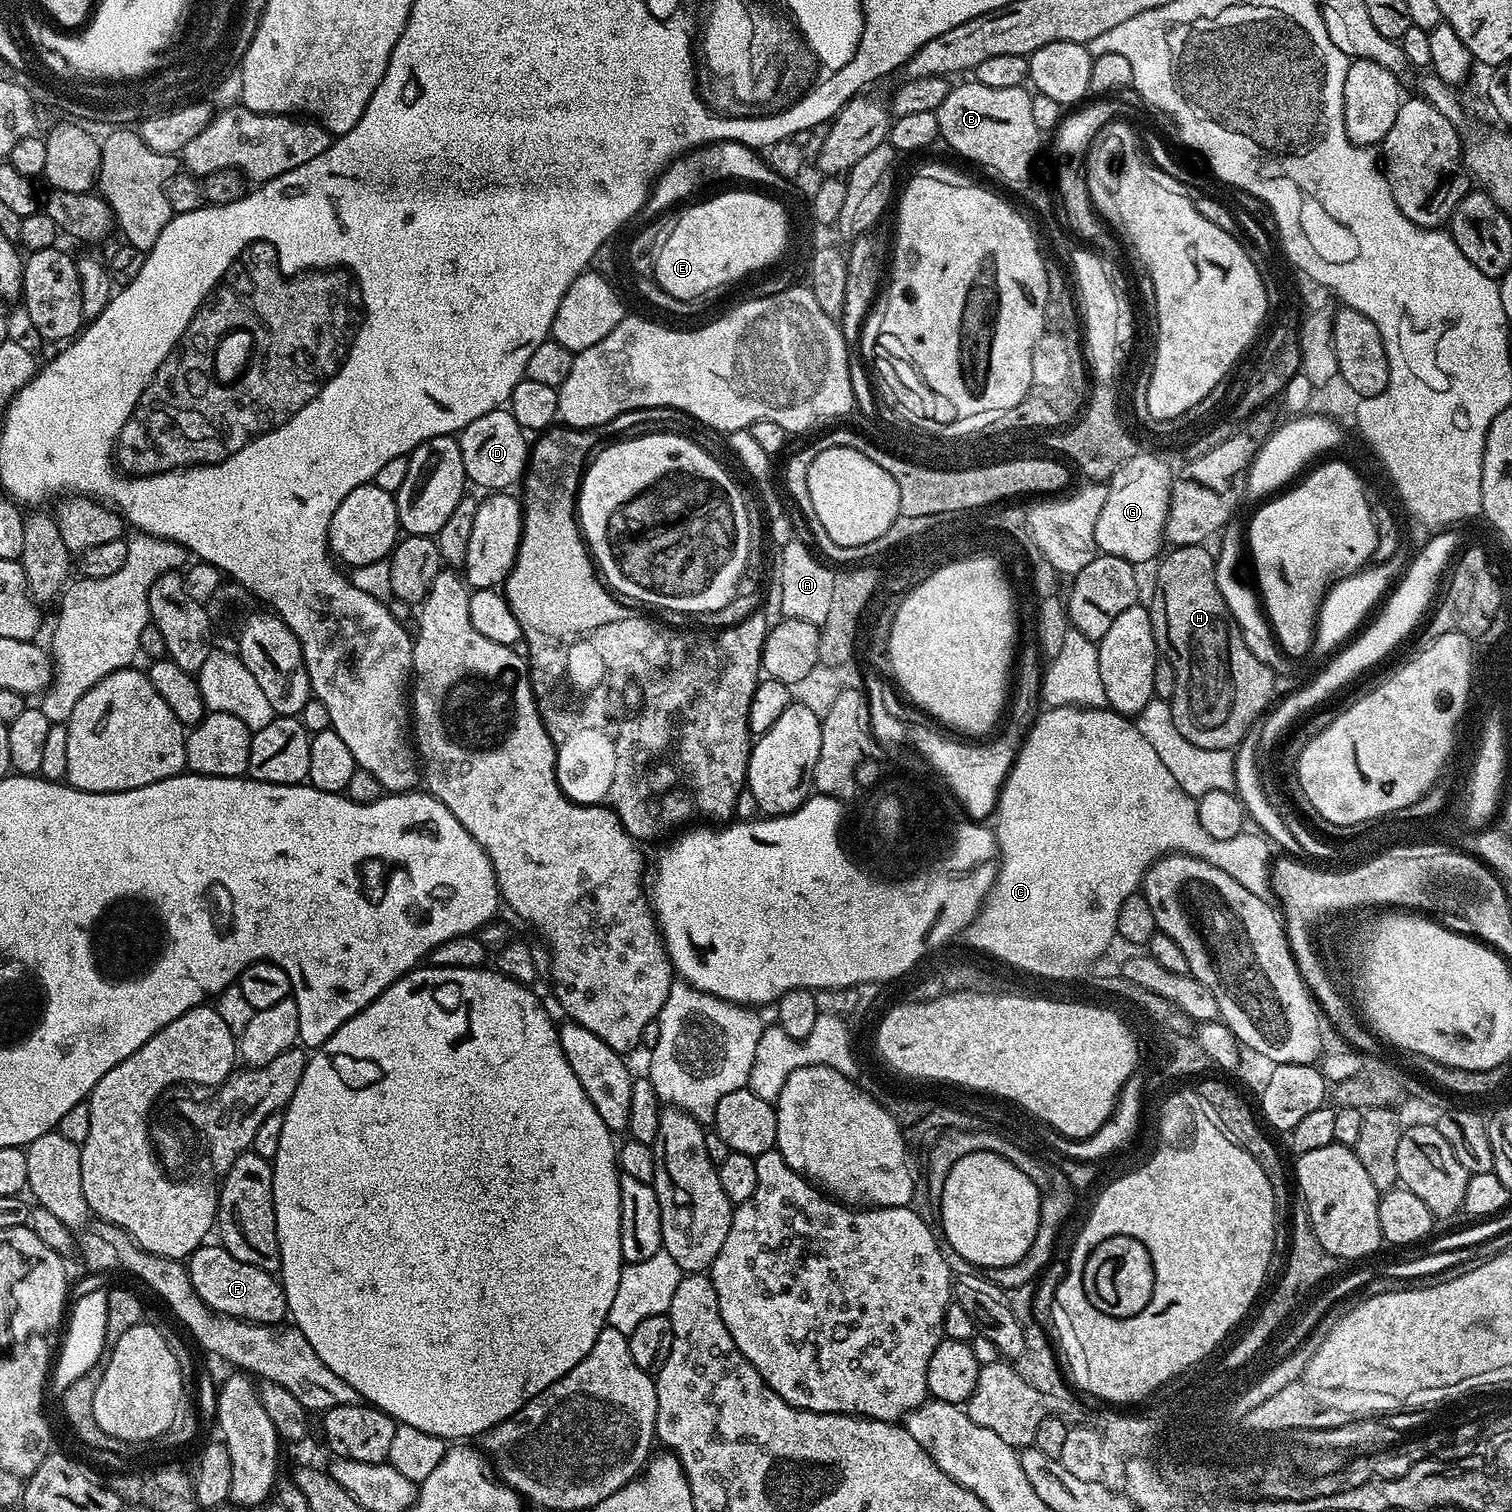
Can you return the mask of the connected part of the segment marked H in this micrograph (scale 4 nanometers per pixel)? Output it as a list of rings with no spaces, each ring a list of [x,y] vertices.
[[[1198,544],[1176,546],[1168,557],[1165,555],[1155,565],[1156,589],[1147,609],[1159,655],[1168,660],[1170,666],[1174,666],[1174,694],[1170,707],[1178,734],[1194,742],[1194,746],[1202,746],[1206,750],[1235,749],[1247,732],[1269,711],[1278,676],[1258,658],[1254,658],[1250,646],[1246,646],[1244,632],[1232,617],[1220,593],[1216,581],[1216,560],[1213,553],[1211,556],[1206,549]]]

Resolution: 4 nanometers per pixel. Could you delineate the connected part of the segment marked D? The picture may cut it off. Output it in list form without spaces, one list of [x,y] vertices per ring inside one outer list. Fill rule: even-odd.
[[[503,407],[474,418],[458,434],[462,450],[462,466],[465,477],[484,490],[508,490],[511,484],[519,485],[528,467],[530,440],[524,429],[514,422],[514,418]]]

